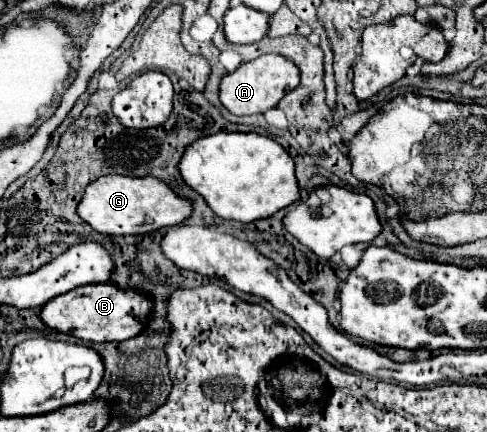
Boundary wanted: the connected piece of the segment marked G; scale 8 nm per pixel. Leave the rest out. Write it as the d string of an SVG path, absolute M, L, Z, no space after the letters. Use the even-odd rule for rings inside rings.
M106 175L86 187L78 205L78 215L98 233L104 235L148 235L164 227L184 223L192 215L192 201L172 191L166 181L158 177L128 177Z

